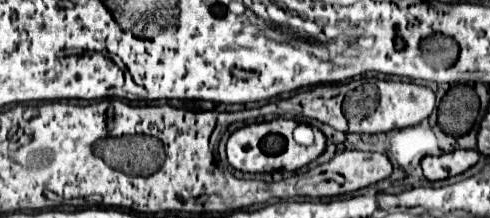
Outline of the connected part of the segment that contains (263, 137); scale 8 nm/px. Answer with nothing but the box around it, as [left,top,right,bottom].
[227,118,327,172]

